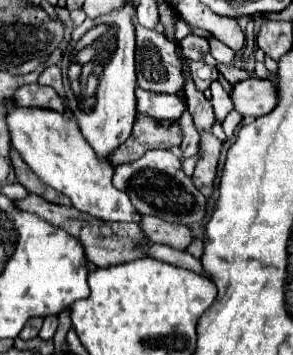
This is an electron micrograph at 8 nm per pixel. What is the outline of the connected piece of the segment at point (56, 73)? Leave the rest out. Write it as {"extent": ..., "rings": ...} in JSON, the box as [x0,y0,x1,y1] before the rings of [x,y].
{"extent":[37,66,65,96],"rings":[[[49,66],[49,68],[45,68],[45,70],[41,72],[41,76],[39,76],[37,82],[39,82],[41,86],[51,86],[51,88],[57,90],[59,96],[65,96],[65,92],[63,92],[63,84],[61,84],[61,70],[59,70],[57,66]]]}

